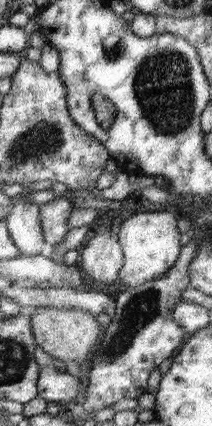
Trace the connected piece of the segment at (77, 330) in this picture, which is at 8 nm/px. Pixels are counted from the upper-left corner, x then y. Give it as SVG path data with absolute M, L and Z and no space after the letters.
M42 307L31 309L29 318L40 349L65 364L76 361L85 366L88 363L88 353L92 351L102 333L102 325L96 321L96 316L82 310Z

